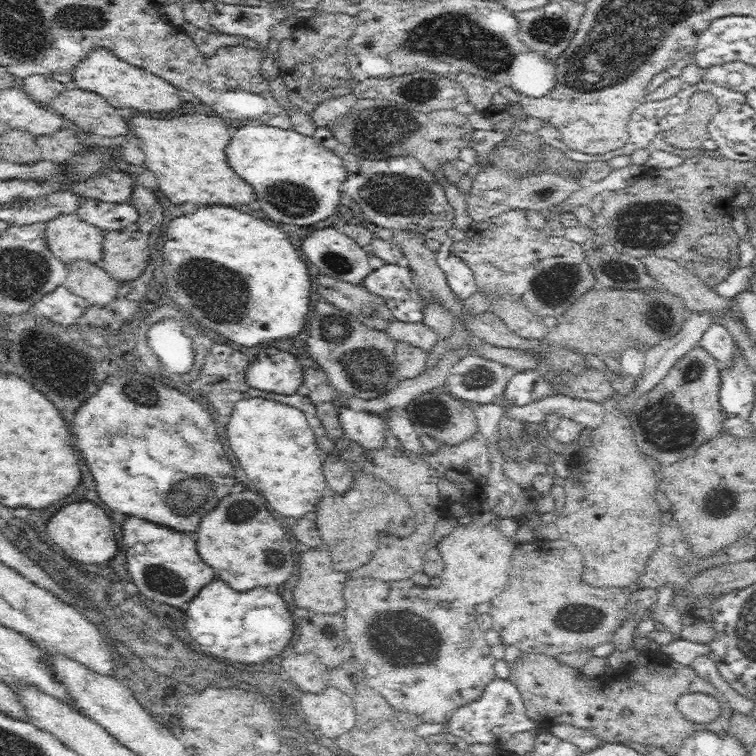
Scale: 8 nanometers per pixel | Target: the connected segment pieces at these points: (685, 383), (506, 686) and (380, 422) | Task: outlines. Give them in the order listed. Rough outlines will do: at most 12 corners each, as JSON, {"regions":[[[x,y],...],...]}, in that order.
{"regions":[[[696,345],[628,413],[665,467],[723,427],[717,358]],[[495,676],[456,709],[448,731],[501,745],[536,728],[517,686]],[[337,406],[341,430],[364,450],[388,431],[383,413]]]}

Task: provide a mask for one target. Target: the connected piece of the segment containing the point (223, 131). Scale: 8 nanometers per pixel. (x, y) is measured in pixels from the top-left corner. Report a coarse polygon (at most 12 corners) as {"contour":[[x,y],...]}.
{"contour":[[202,110],[127,122],[168,200],[252,198]]}

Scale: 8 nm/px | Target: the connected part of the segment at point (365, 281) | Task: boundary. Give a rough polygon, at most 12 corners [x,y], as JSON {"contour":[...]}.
{"contour":[[385,262],[360,284],[396,320],[421,320],[420,295],[405,263]]}

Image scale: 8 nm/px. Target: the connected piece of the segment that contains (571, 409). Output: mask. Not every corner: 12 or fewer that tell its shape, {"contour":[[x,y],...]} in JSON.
{"contour":[[569,393],[546,396],[524,406],[504,403],[507,414],[525,422],[566,417],[584,432],[602,422],[599,402]]}

